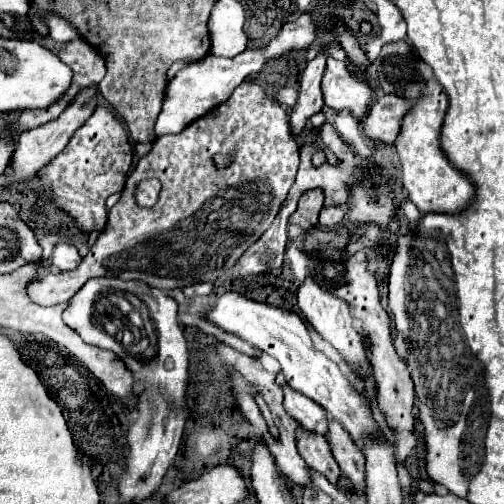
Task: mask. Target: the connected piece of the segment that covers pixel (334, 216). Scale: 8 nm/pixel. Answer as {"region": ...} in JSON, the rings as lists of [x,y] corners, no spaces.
{"region":[[[325,207],[319,215],[319,223],[329,228],[345,225],[345,209],[347,207]]]}

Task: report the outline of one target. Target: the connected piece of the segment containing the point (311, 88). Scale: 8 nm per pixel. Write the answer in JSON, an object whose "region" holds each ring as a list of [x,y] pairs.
{"region":[[[317,53],[315,59],[309,61],[309,65],[301,73],[301,93],[299,101],[291,111],[291,133],[299,135],[307,123],[307,119],[321,111],[323,97],[321,97],[321,77],[325,73],[325,57],[327,53]]]}

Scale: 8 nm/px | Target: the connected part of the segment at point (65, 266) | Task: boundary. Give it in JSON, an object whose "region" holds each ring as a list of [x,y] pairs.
{"region":[[[57,243],[55,251],[53,251],[53,257],[51,257],[51,263],[55,267],[59,267],[61,271],[71,271],[71,269],[77,269],[77,265],[83,261],[83,257],[79,255],[77,247],[71,245],[71,243]]]}

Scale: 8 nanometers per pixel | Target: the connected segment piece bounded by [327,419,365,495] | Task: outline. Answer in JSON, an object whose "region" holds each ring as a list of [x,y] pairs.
{"region":[[[333,419],[329,421],[329,433],[327,435],[329,435],[327,441],[331,445],[331,451],[333,451],[339,467],[341,467],[341,471],[349,477],[355,493],[363,495],[365,493],[365,455],[353,443],[349,433]]]}

